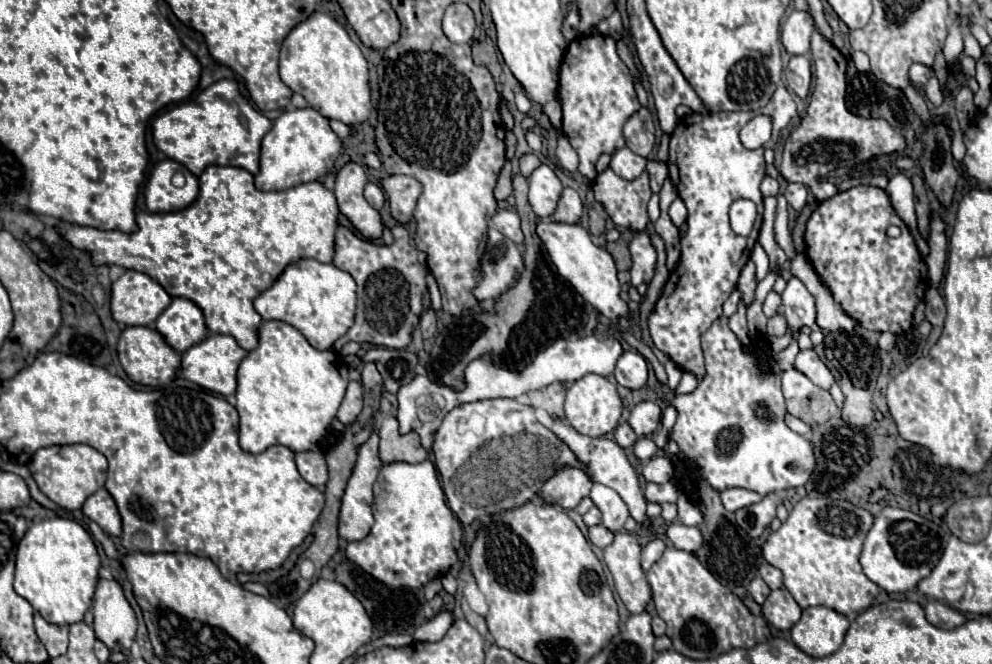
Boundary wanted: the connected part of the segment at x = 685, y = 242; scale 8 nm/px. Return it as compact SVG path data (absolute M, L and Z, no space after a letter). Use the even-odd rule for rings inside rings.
M691 113L689 117L679 119L673 135L671 135L671 149L669 149L669 177L683 199L689 215L687 215L687 229L681 237L681 261L677 269L671 273L661 299L657 301L653 313L649 315L649 331L653 337L653 343L657 349L667 353L681 369L693 371L699 379L705 373L703 367L703 351L701 351L701 335L711 327L715 319L721 315L721 305L725 299L733 293L737 285L737 277L741 273L741 267L749 261L751 249L757 241L759 230L762 225L762 214L764 210L763 195L759 191L759 185L765 177L765 149L743 149L739 143L739 129L745 125L745 113ZM737 199L749 199L753 201L758 209L753 230L749 237L735 235L729 225L729 207Z

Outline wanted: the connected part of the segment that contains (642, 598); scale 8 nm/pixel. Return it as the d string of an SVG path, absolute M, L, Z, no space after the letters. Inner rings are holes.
M615 533L615 541L603 549L603 559L613 575L619 599L629 613L641 613L651 601L651 587L639 565L641 545L633 533Z

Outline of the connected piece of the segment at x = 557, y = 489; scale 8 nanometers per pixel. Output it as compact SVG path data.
M561 467L553 477L549 477L541 489L541 493L547 493L553 497L553 503L559 503L565 511L575 509L583 497L589 495L593 481L589 481L589 475L579 467Z

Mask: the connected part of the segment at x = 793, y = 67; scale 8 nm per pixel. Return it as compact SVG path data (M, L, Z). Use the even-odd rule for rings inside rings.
M791 57L787 69L785 69L787 85L801 97L805 99L809 93L809 83L811 83L811 63L807 57Z

